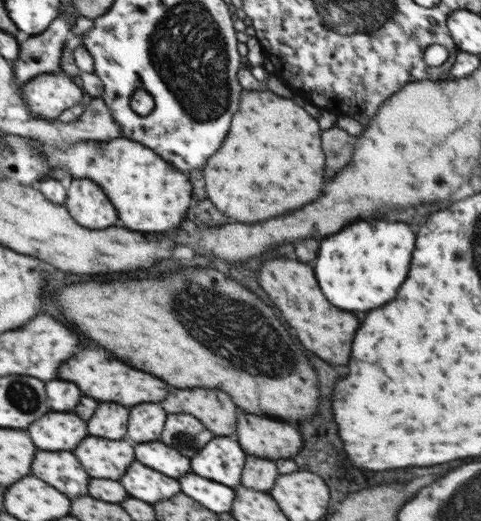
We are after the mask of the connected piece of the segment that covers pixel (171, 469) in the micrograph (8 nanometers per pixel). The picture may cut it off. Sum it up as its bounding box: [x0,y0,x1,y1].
[135,441,189,479]

